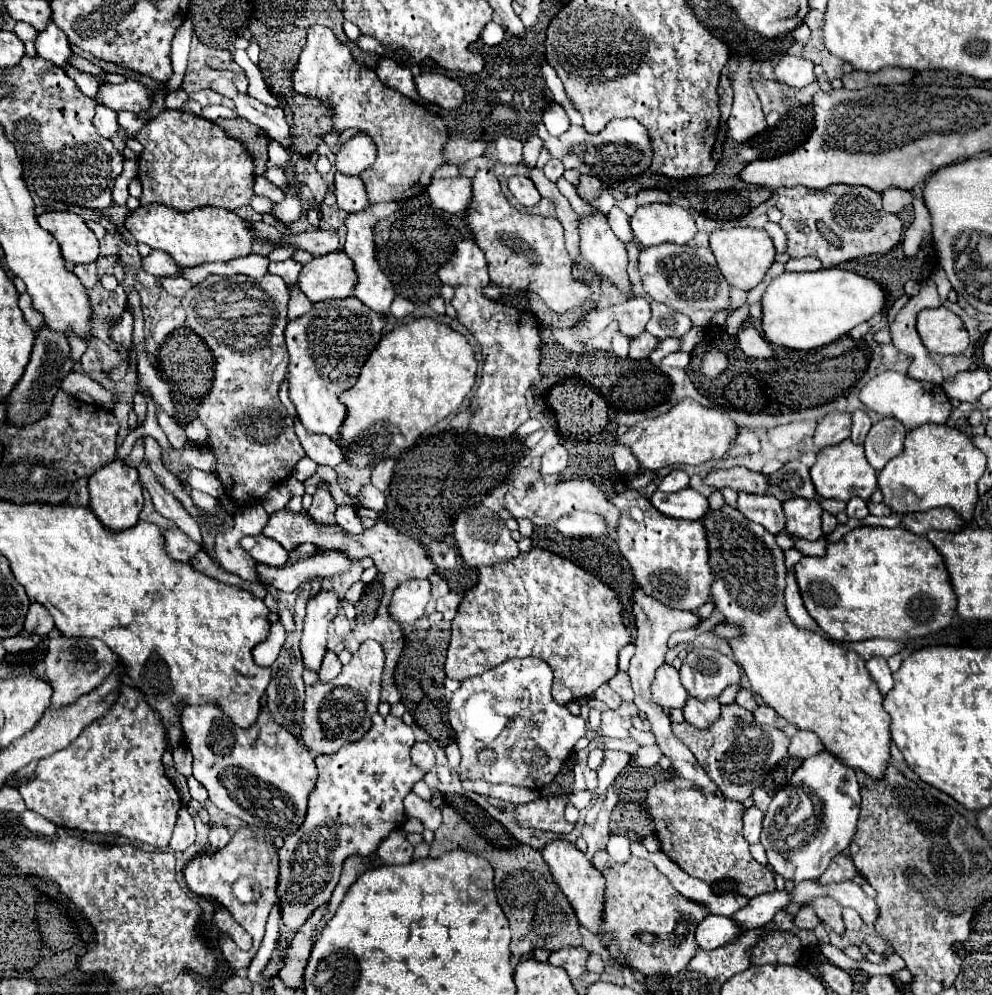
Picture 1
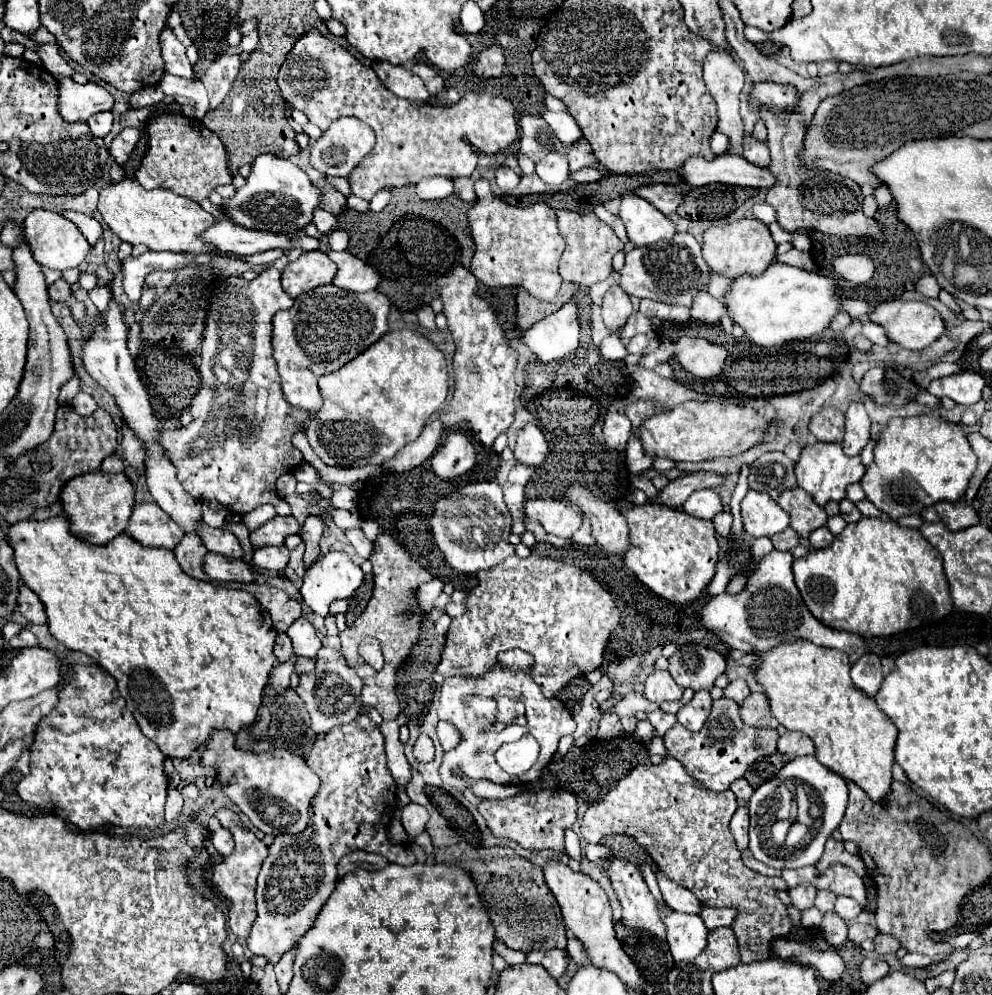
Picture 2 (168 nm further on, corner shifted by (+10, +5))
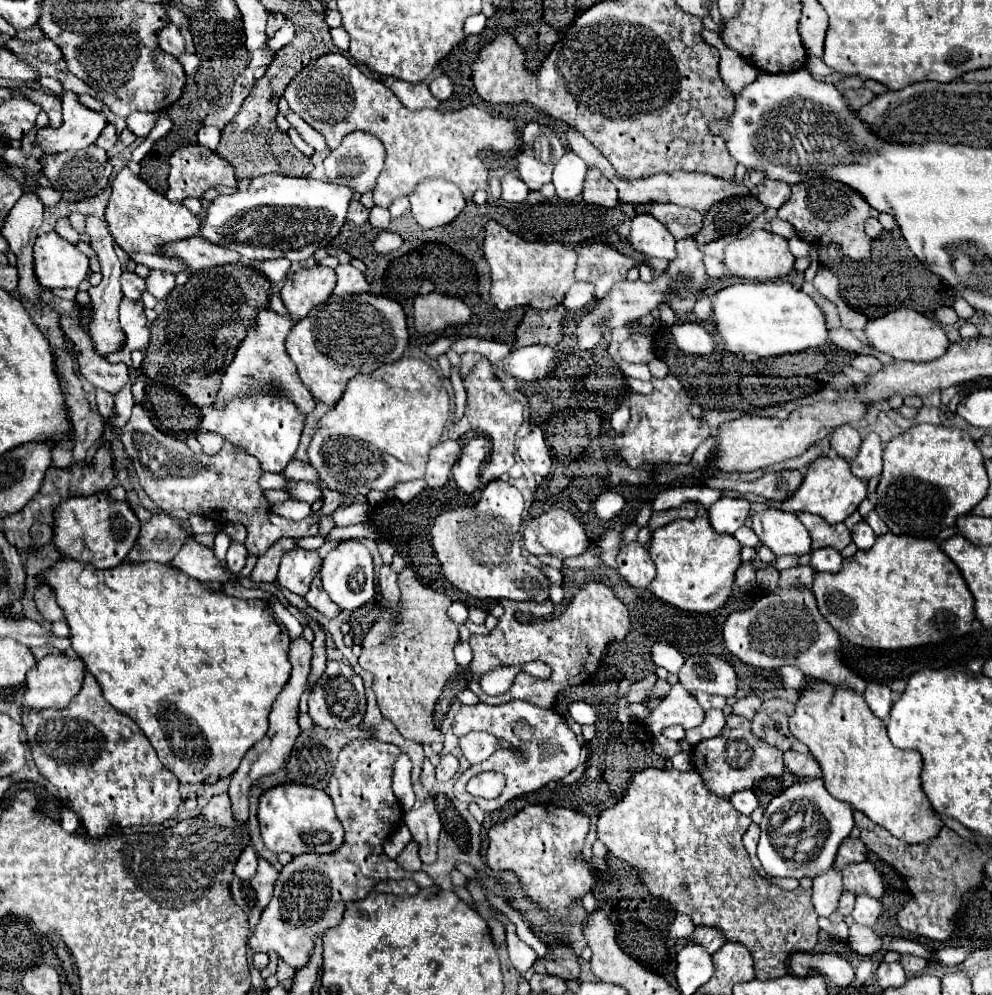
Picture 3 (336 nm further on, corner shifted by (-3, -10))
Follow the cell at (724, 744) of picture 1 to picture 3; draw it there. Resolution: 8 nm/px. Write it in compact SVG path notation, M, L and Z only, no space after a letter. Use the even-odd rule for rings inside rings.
M730 714L726 718L726 726L720 732L720 736L704 740L692 748L692 760L698 774L704 778L704 784L716 796L724 796L724 798L730 798L738 790L752 788L754 782L762 778L768 778L768 776L774 778L784 772L782 752L766 744L758 736L754 736L750 730L750 720L736 714Z

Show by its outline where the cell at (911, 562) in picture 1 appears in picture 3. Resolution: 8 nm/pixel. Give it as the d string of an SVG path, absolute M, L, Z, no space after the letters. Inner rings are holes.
M882 534L870 550L858 550L852 558L844 560L844 568L836 574L818 572L814 576L814 596L818 610L828 624L848 642L878 650L902 650L940 642L950 636L958 638L972 630L974 598L950 558L940 550L934 540L912 538L904 534Z

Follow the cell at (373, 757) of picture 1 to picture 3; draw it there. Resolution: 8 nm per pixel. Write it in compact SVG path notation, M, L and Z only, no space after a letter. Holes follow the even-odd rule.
M354 740L336 762L336 770L328 784L338 820L344 826L346 840L340 850L314 858L294 858L282 868L274 898L264 908L248 946L252 952L278 952L292 968L302 968L314 950L314 938L342 920L348 902L366 898L382 880L412 878L420 888L430 888L432 878L424 872L408 872L390 860L382 846L402 824L402 806L392 792L392 766L400 750L394 744L378 740Z

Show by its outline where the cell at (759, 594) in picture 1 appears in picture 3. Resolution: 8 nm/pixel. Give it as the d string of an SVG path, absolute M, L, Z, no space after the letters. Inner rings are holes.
M816 682L812 690L804 692L796 704L796 712L790 718L790 732L810 748L812 756L818 760L822 768L822 778L826 790L834 794L834 798L852 804L852 808L864 812L872 822L886 828L892 836L918 844L938 836L944 822L934 812L928 796L922 790L922 756L914 750L900 750L894 748L888 734L884 720L876 718L864 698L850 688L832 686L828 682Z

